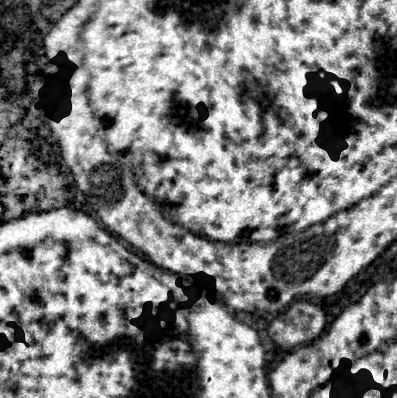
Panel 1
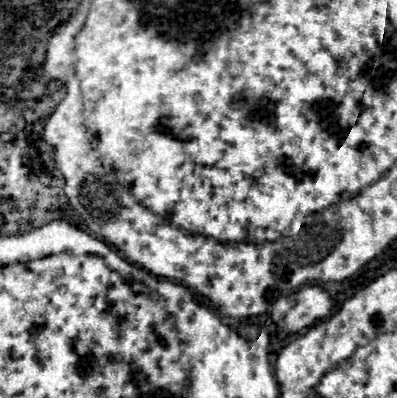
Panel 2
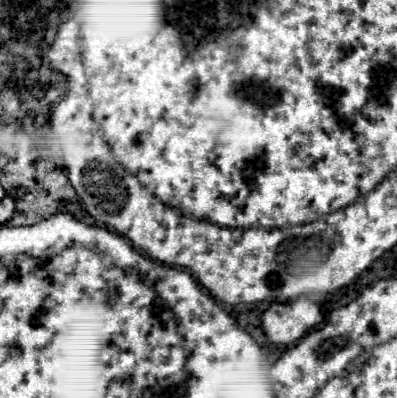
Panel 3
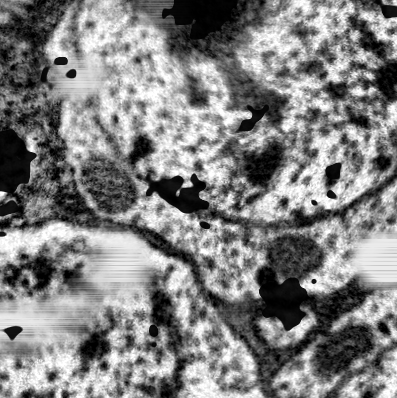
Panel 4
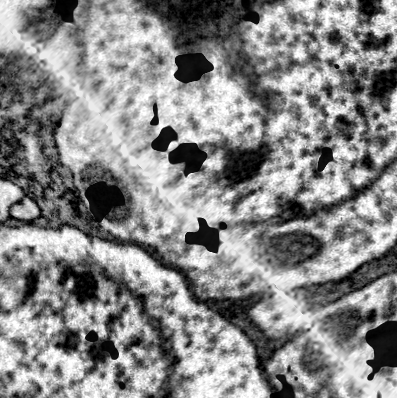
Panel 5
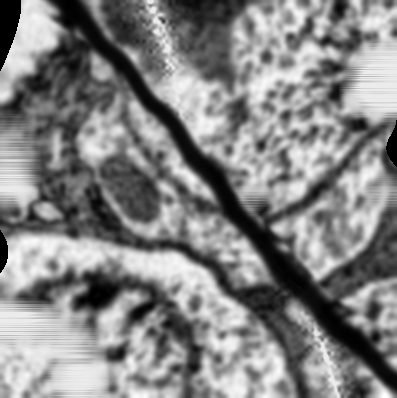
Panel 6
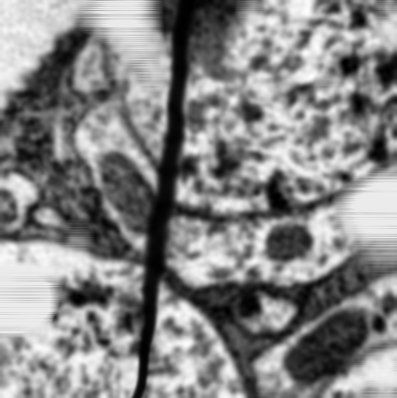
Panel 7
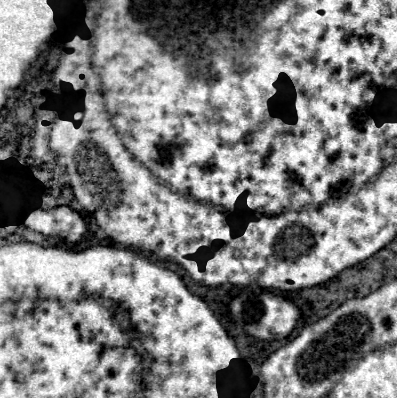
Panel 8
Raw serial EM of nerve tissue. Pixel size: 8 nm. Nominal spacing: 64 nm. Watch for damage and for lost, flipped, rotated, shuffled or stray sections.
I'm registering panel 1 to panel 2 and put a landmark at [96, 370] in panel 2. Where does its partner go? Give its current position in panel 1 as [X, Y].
[102, 357]

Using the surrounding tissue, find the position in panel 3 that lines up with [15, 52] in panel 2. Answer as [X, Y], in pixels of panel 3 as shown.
[20, 40]

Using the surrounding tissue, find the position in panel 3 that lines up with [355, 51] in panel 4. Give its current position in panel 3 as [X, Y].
[357, 51]

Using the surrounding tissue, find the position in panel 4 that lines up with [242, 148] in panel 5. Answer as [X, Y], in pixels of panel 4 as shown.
[254, 150]

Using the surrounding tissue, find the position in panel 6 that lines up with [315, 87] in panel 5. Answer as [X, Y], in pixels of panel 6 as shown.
[290, 86]

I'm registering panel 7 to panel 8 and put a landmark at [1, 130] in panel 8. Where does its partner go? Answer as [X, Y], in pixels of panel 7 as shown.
[19, 130]

